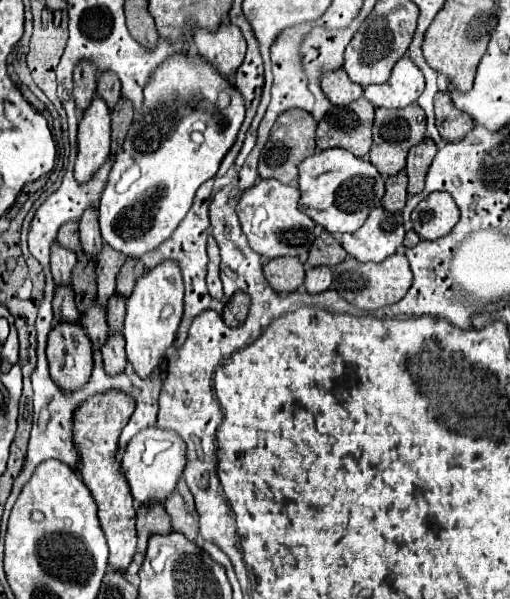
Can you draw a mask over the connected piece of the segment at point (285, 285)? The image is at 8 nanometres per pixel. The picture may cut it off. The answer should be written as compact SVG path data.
M279 257L275 261L269 261L267 265L263 265L263 273L271 289L279 293L289 293L299 289L305 277L305 269L301 261L295 257Z

